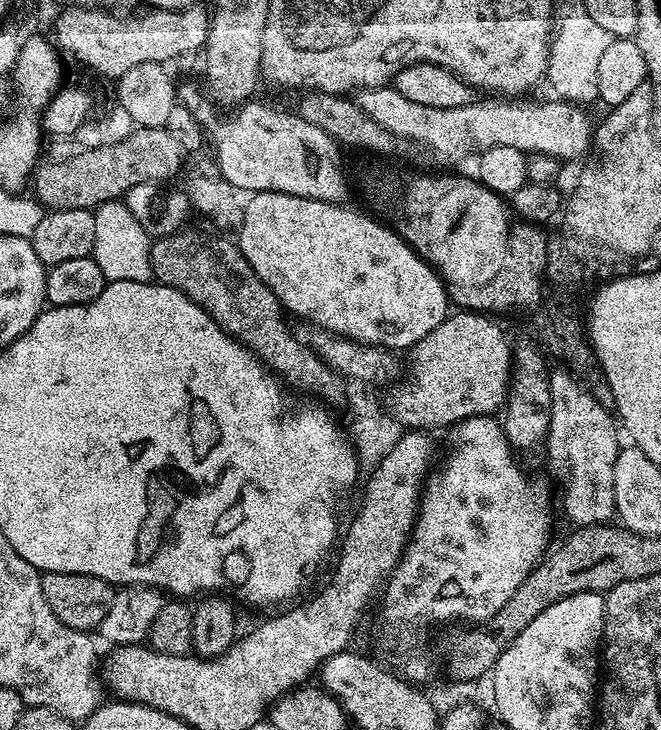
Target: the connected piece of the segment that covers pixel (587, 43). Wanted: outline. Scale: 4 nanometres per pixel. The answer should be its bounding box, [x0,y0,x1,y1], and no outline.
[546,10,612,102]

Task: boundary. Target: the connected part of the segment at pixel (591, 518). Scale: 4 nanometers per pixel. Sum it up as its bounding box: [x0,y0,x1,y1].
[546,370,622,526]

